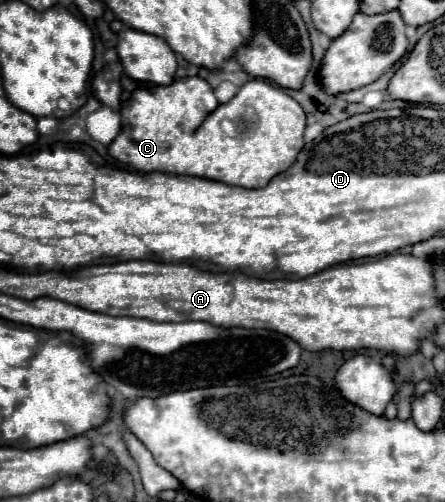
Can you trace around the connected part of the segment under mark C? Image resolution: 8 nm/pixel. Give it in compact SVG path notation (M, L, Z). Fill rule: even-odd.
M200 76L174 80L168 86L136 88L132 92L130 100L120 110L124 128L121 128L120 134L108 146L108 152L116 160L130 164L138 172L186 174L186 176L198 176L198 178L216 180L216 182L242 186L242 188L264 188L270 182L270 178L274 178L276 174L280 174L292 166L292 162L296 160L298 152L304 146L302 134L304 134L304 126L306 126L306 114L300 108L300 104L294 98L290 98L284 90L274 88L272 84L262 82L262 80L250 80L238 90L238 94L230 102L220 104L218 108L216 106L218 106L218 100L214 96L212 86ZM252 120L260 120L256 130L252 130Z

